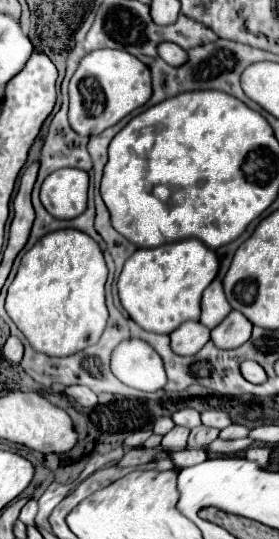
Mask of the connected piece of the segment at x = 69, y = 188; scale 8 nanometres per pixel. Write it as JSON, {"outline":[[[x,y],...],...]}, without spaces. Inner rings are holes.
{"outline":[[[58,169],[40,187],[44,209],[56,219],[74,219],[84,213],[88,195],[88,173],[80,169]]]}

